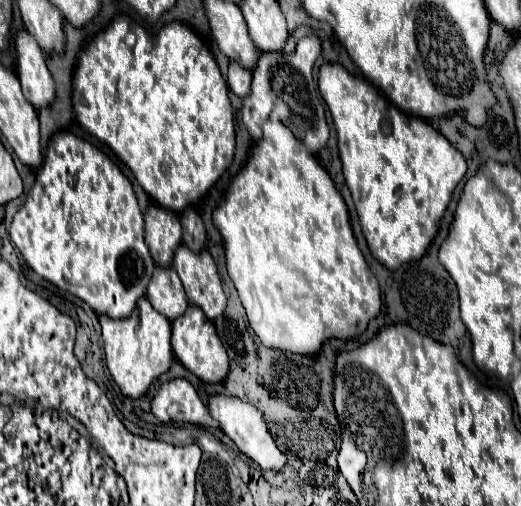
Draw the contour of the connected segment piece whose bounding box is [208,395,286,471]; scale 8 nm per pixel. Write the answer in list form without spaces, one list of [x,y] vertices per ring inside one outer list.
[[[212,395],[210,401],[208,401],[208,411],[210,411],[210,415],[220,423],[220,429],[236,443],[236,447],[238,447],[246,457],[250,457],[254,463],[258,463],[262,471],[266,471],[266,469],[280,471],[280,469],[284,467],[286,457],[280,453],[280,449],[276,447],[274,439],[270,437],[260,409],[256,409],[254,405],[250,405],[250,403],[246,403],[246,401],[238,399],[238,397]]]

